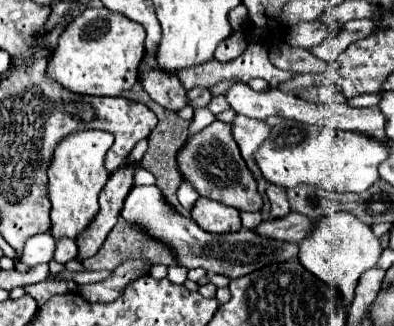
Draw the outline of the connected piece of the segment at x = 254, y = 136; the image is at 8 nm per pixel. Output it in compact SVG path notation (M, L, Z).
M235 115L235 119L231 121L231 133L233 133L233 139L237 141L239 149L241 149L241 155L243 159L247 161L249 169L253 171L257 183L259 183L259 193L265 191L265 179L261 179L261 175L257 175L257 163L253 159L253 153L257 151L257 147L267 139L269 135L269 125L265 125L263 121L259 119L251 119L251 117L245 117L245 115Z

